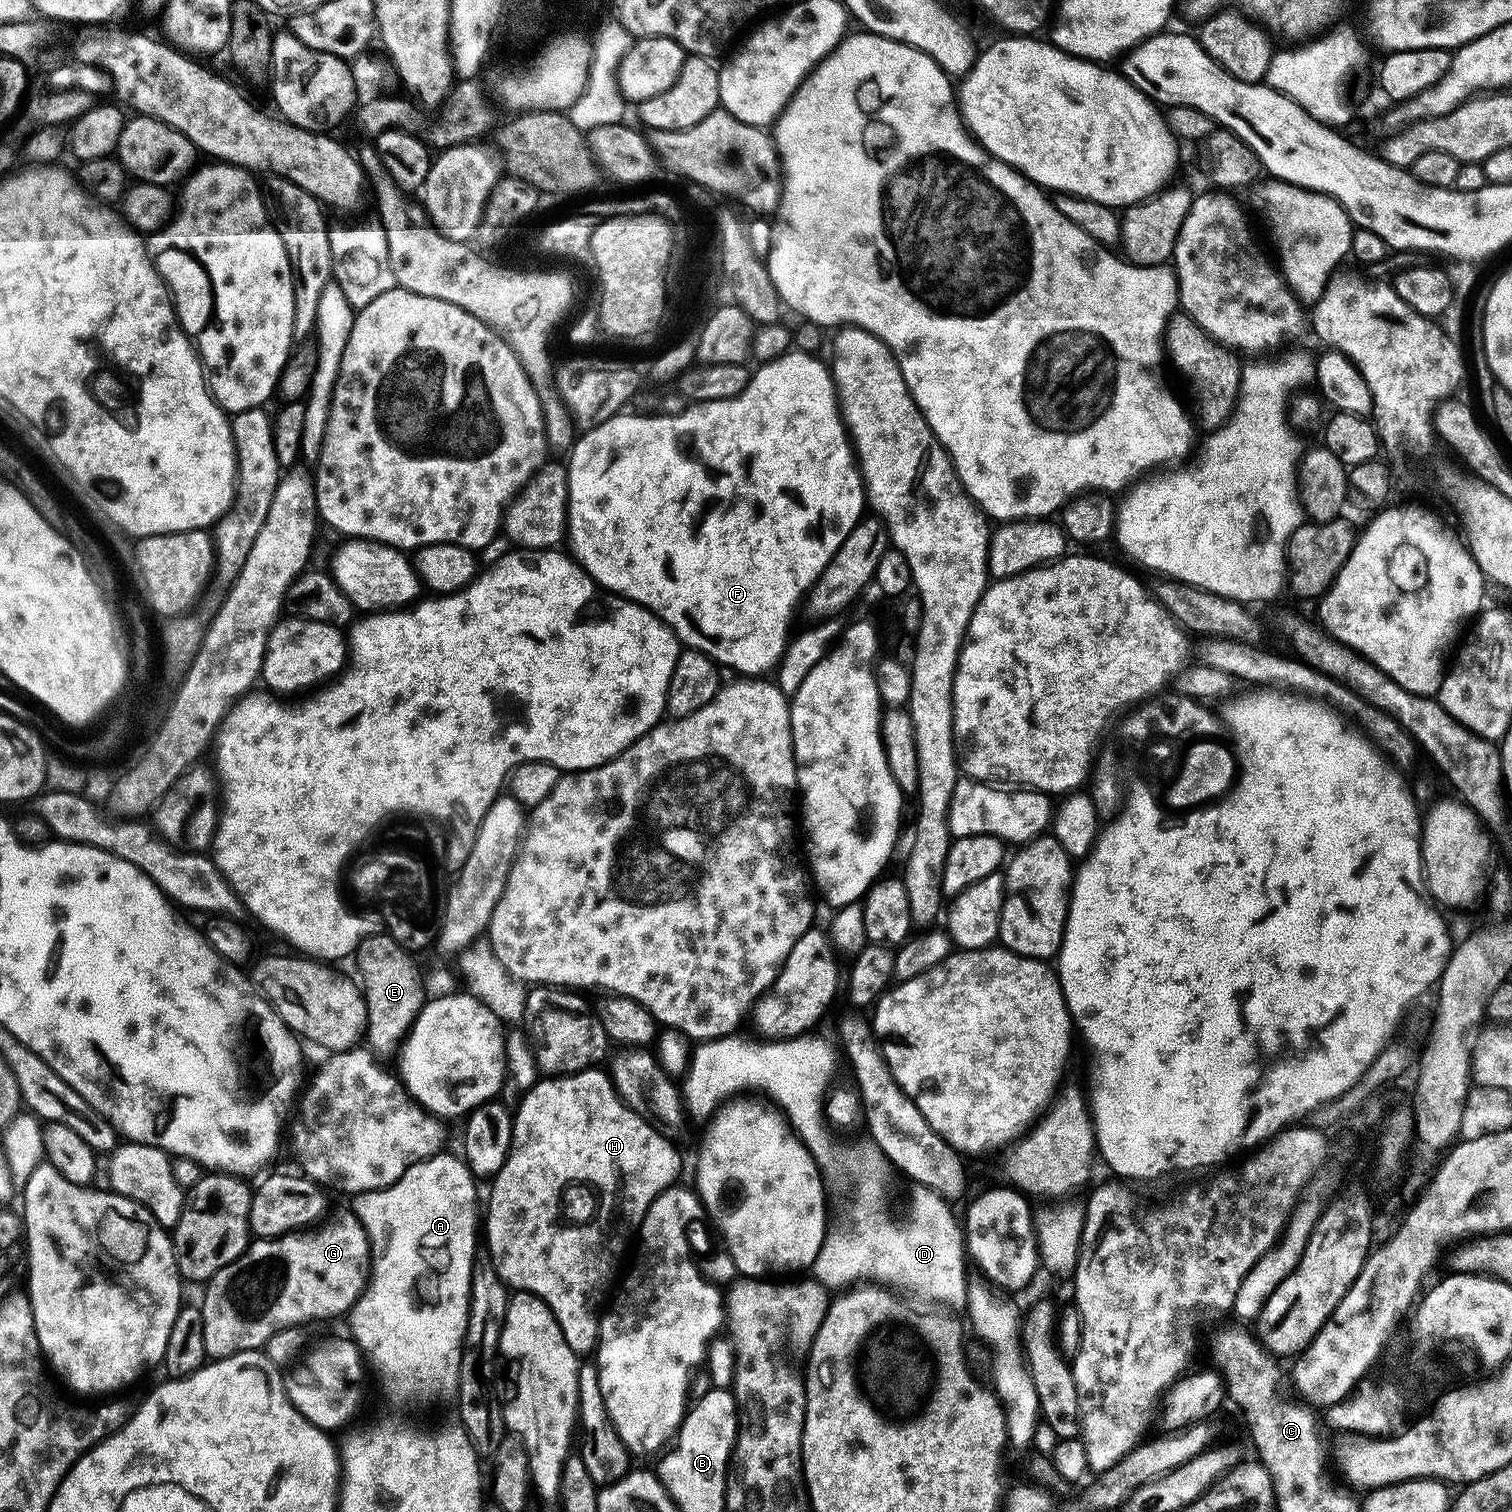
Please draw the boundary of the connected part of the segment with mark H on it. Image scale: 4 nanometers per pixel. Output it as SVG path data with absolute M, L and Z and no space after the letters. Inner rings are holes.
M600 1070L576 1072L570 1078L571 1083L577 1084L576 1092L580 1095L577 1100L572 1092L564 1096L564 1087L570 1084L567 1076L537 1079L523 1093L521 1100L524 1101L514 1112L512 1147L491 1181L492 1193L488 1196L486 1252L496 1273L509 1289L529 1292L545 1300L562 1329L567 1329L568 1324L576 1328L597 1327L596 1295L600 1288L596 1284L608 1284L612 1280L612 1248L608 1245L616 1232L612 1220L619 1216L633 1216L636 1222L643 1220L654 1198L673 1187L680 1172L676 1161L679 1150L672 1148L671 1142L660 1136L656 1128L648 1132L652 1141L644 1140L645 1117L633 1112L620 1099L607 1071L596 1071ZM532 1128L536 1128L536 1152L528 1152Z

